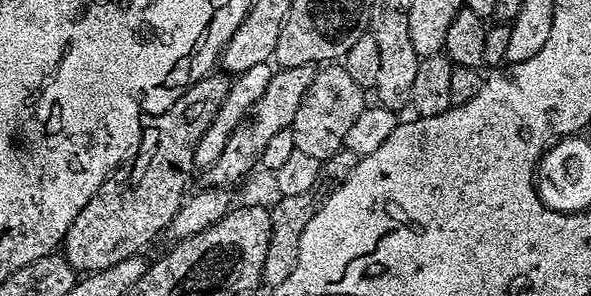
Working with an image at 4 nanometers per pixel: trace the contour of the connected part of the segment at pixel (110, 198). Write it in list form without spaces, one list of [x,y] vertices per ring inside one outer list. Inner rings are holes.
[[[205,75],[198,81],[193,81],[183,95],[166,111],[153,113],[147,118],[140,134],[140,143],[134,150],[131,158],[132,166],[119,177],[119,172],[109,173],[108,178],[94,191],[90,203],[74,215],[74,219],[63,233],[62,256],[68,263],[68,268],[80,275],[97,273],[99,269],[109,269],[122,259],[135,256],[140,247],[147,243],[155,233],[164,230],[171,224],[174,215],[180,210],[185,200],[184,172],[193,168],[192,156],[196,150],[204,129],[212,122],[212,116],[220,108],[224,97],[228,94],[229,78],[224,75],[212,77]]]

